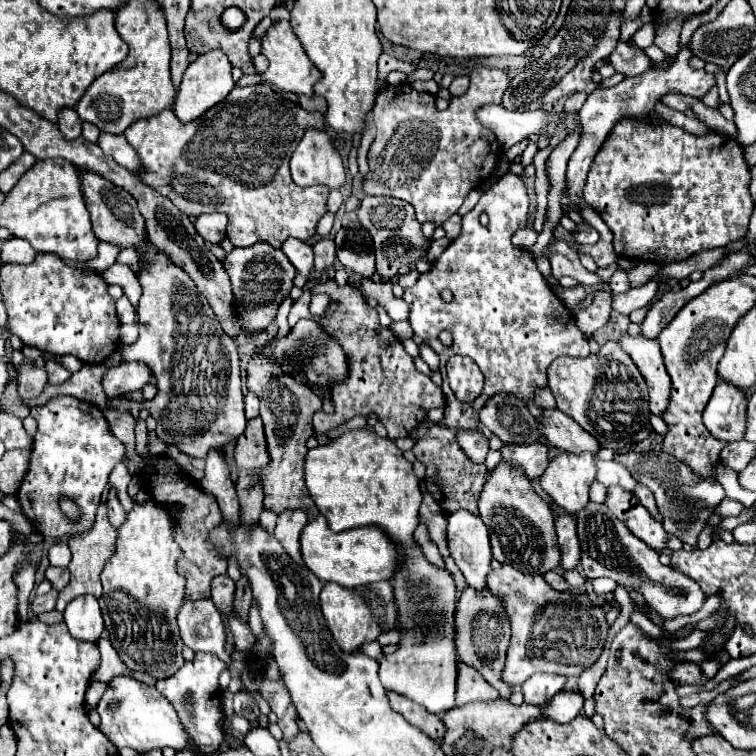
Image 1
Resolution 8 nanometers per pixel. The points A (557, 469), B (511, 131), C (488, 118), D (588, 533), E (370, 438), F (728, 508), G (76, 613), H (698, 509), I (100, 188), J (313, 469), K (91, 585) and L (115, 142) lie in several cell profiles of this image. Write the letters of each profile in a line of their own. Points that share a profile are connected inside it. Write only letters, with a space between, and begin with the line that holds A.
A
B C
D
E J
F
G
H
I
K
L

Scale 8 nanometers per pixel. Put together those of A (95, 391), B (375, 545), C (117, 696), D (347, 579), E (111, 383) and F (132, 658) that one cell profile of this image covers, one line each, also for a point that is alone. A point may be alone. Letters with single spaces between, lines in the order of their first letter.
A
B D
C
E
F

